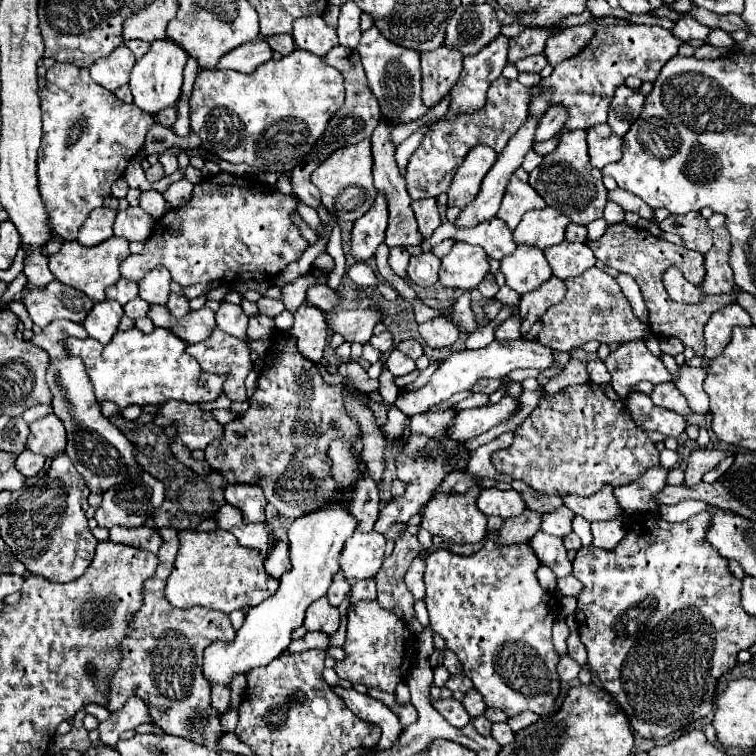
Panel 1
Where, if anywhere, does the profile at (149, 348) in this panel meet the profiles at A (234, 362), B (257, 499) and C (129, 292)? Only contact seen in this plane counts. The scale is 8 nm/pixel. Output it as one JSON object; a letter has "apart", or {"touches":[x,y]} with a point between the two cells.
{"A":{"touches":[204,371]},"B":"apart","C":"apart"}

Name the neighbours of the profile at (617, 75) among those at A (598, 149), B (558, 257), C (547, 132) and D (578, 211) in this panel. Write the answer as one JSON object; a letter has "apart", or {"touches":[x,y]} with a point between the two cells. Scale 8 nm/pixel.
{"A":{"touches":[595,124]},"B":"apart","C":{"touches":[565,113]},"D":{"touches":[573,130]}}

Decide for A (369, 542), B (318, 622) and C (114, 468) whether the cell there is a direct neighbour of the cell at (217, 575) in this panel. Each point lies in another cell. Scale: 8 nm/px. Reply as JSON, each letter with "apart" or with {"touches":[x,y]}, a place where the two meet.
{"A":"apart","B":"apart","C":"apart"}

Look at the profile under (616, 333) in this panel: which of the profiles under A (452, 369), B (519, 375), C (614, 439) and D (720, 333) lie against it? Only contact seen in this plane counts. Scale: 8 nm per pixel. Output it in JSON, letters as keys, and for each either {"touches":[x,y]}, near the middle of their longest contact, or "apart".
{"A":{"touches":[545,345]},"B":"apart","C":"apart","D":"apart"}

